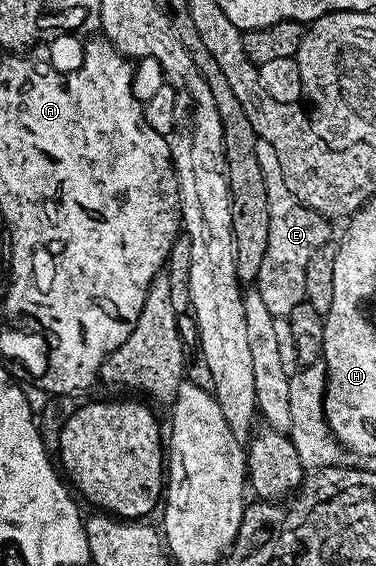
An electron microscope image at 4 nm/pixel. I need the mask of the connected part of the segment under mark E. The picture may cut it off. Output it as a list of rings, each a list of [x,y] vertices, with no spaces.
[[[267,141],[256,143],[256,159],[260,159],[260,171],[264,171],[264,187],[268,187],[268,251],[264,251],[264,263],[260,263],[256,288],[264,307],[272,311],[274,318],[289,318],[292,307],[305,301],[304,278],[308,262],[320,247],[331,244],[331,222],[316,210],[309,209],[288,191],[284,172],[280,169],[276,147]]]

